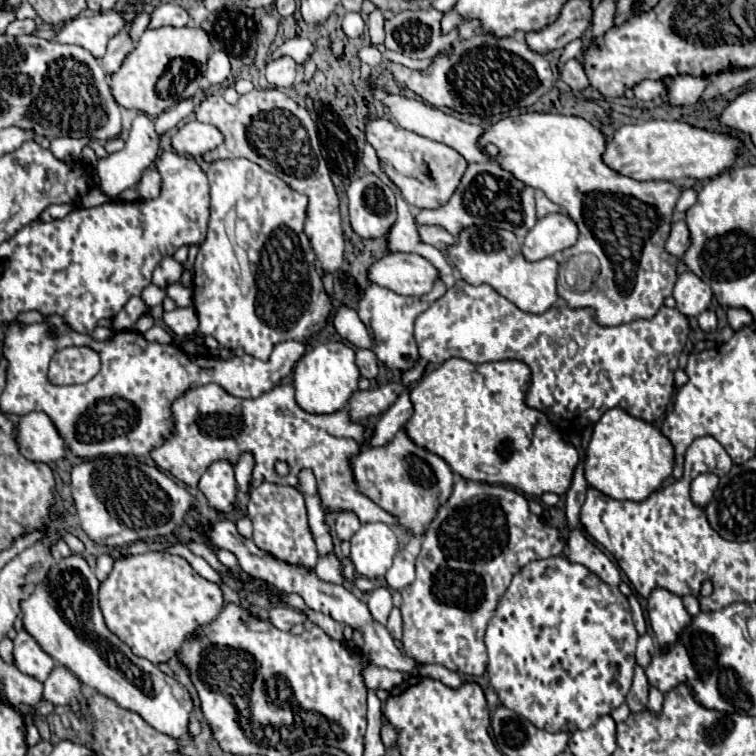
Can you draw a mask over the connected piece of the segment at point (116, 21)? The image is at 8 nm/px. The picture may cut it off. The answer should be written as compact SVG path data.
M109 10L93 16L77 16L59 28L57 42L77 44L95 58L103 58L107 42L127 26L123 12Z

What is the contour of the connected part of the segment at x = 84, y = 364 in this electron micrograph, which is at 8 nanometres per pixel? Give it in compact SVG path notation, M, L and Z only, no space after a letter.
M65 348L59 350L49 364L47 378L57 384L83 384L99 372L99 356L91 348Z

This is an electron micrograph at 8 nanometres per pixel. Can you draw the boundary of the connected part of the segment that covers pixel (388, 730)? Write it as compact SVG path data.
M383 722L383 726L381 726L381 742L385 744L385 748L393 748L397 744L397 736L399 736L397 728L393 724L389 724L389 722Z

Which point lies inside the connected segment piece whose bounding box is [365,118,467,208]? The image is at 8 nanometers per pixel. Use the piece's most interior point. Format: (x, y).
(427, 172)

